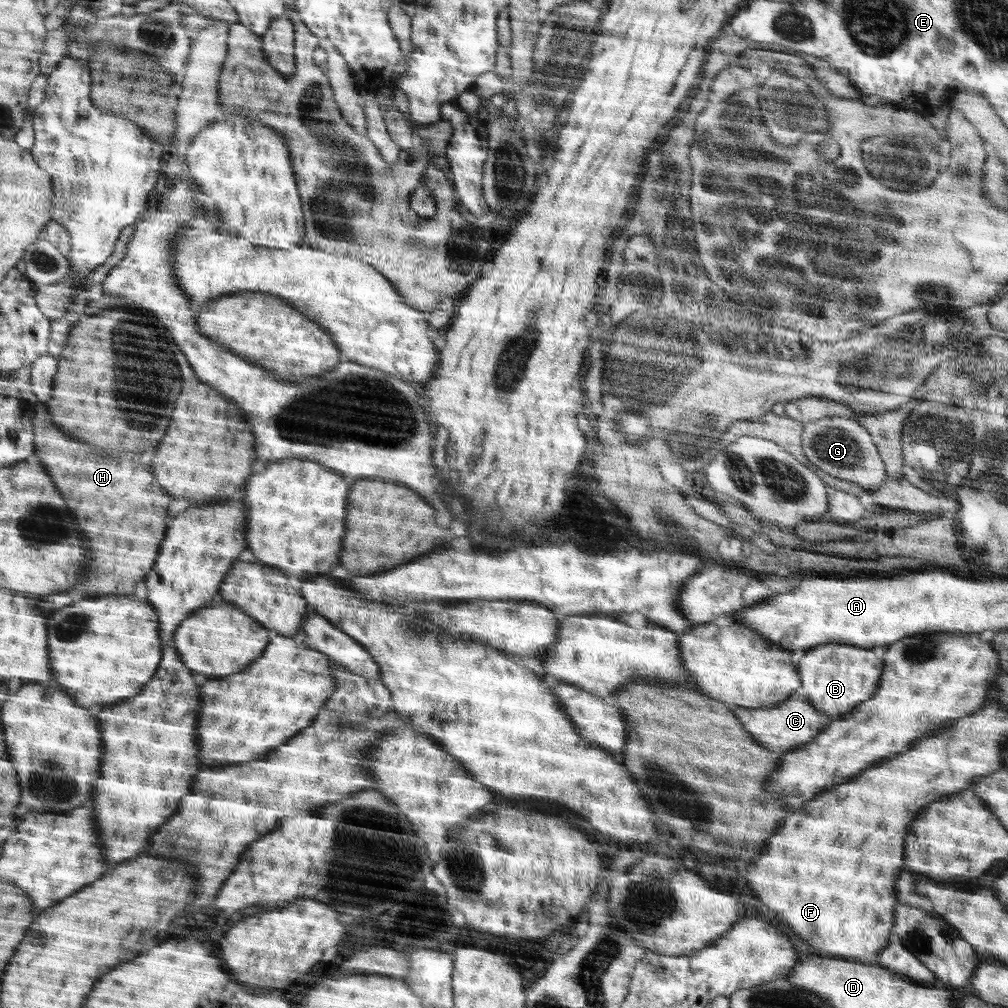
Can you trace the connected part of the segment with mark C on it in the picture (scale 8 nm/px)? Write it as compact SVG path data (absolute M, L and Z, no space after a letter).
M805 697L786 699L778 705L762 707L761 709L733 706L732 711L740 719L745 730L753 735L753 739L760 746L782 754L798 745L812 741L832 720L829 715L826 715L824 712L818 710L817 707L808 703Z

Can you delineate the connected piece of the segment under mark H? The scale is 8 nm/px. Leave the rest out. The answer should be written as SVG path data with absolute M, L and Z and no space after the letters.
M37 401L36 405L35 454L49 470L70 510L80 516L76 522L84 532L88 546L92 546L92 562L82 586L88 588L88 592L92 586L96 596L134 592L156 566L156 558L167 538L166 516L174 498L164 492L152 468L142 466L144 456L104 456L91 444L64 434L52 422L47 403Z

